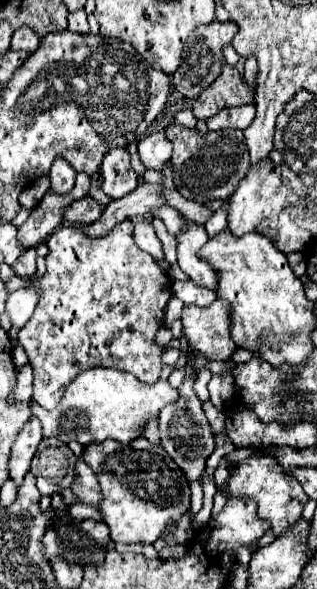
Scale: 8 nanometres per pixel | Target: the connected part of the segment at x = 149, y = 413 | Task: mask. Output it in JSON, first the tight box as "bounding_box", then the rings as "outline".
{"bounding_box":[31,368,179,446],"outline":[[[93,368],[77,376],[77,380],[65,390],[55,410],[43,410],[33,402],[31,414],[41,420],[43,438],[55,436],[65,444],[77,440],[83,446],[91,442],[103,442],[107,438],[113,438],[121,444],[129,444],[141,436],[141,430],[147,426],[147,422],[159,416],[163,406],[175,402],[177,398],[179,390],[165,380],[159,380],[157,384],[149,386],[127,372],[111,368]]]}

